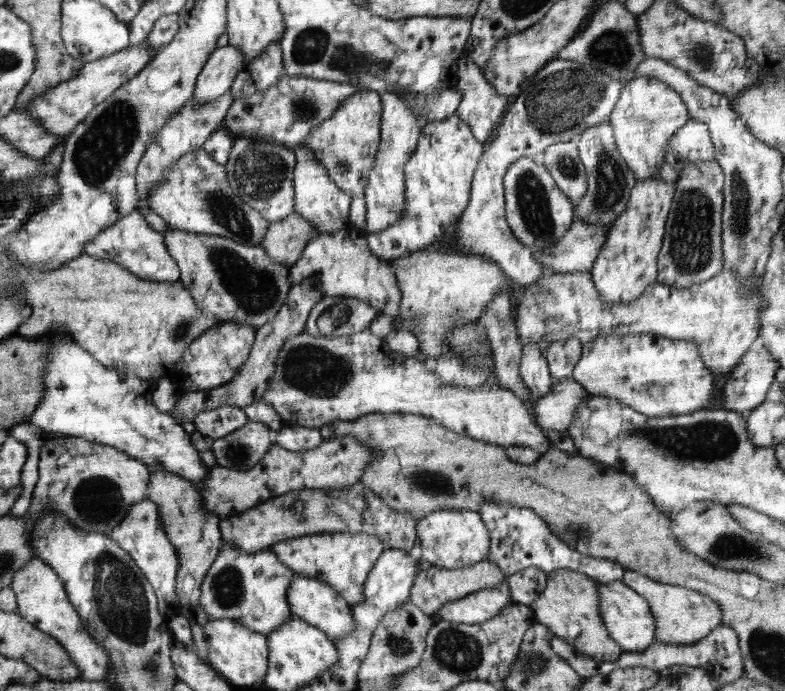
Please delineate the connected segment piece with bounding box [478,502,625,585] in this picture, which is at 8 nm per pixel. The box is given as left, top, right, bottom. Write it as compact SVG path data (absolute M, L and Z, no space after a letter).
M483 502L480 504L478 513L490 540L488 555L485 559L495 564L506 577L526 568L535 567L545 574L559 569L573 570L592 578L599 585L622 580L625 570L618 562L591 558L569 548L549 533L547 525L530 508Z

